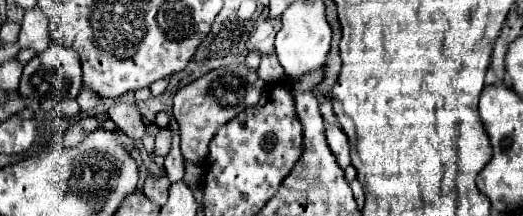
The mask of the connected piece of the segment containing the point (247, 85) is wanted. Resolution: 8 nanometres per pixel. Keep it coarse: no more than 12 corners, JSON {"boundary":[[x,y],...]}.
{"boundary":[[245,65],[213,69],[173,97],[183,157],[201,165],[213,135],[255,105]]}

